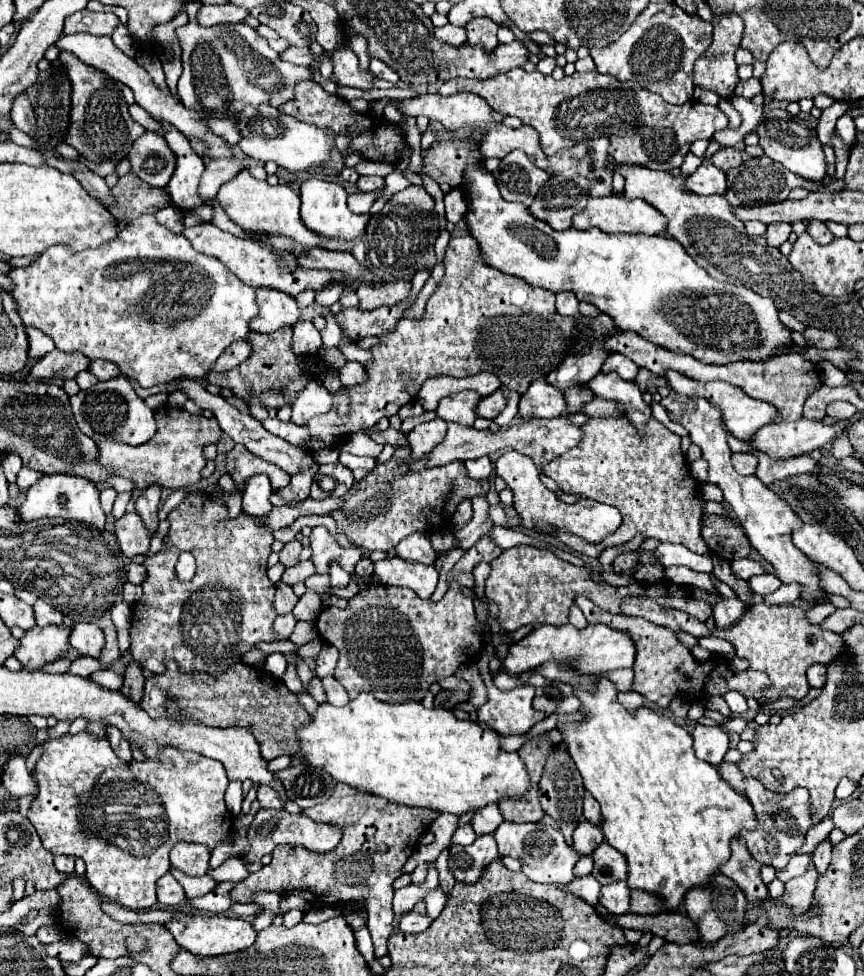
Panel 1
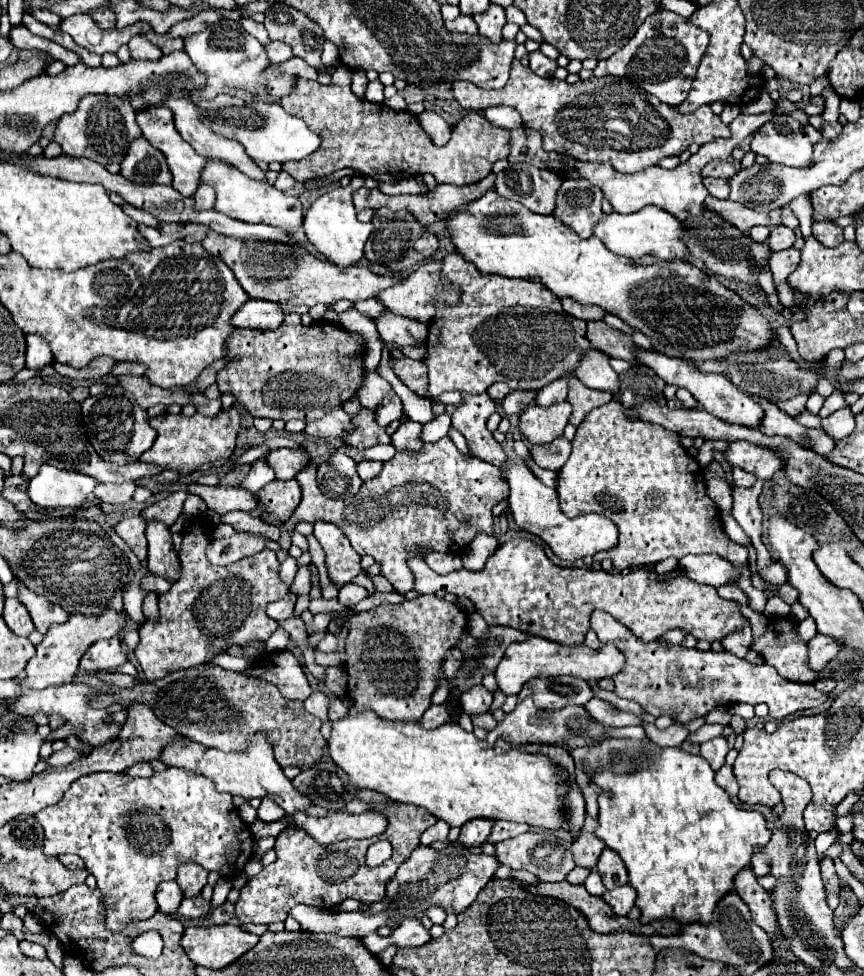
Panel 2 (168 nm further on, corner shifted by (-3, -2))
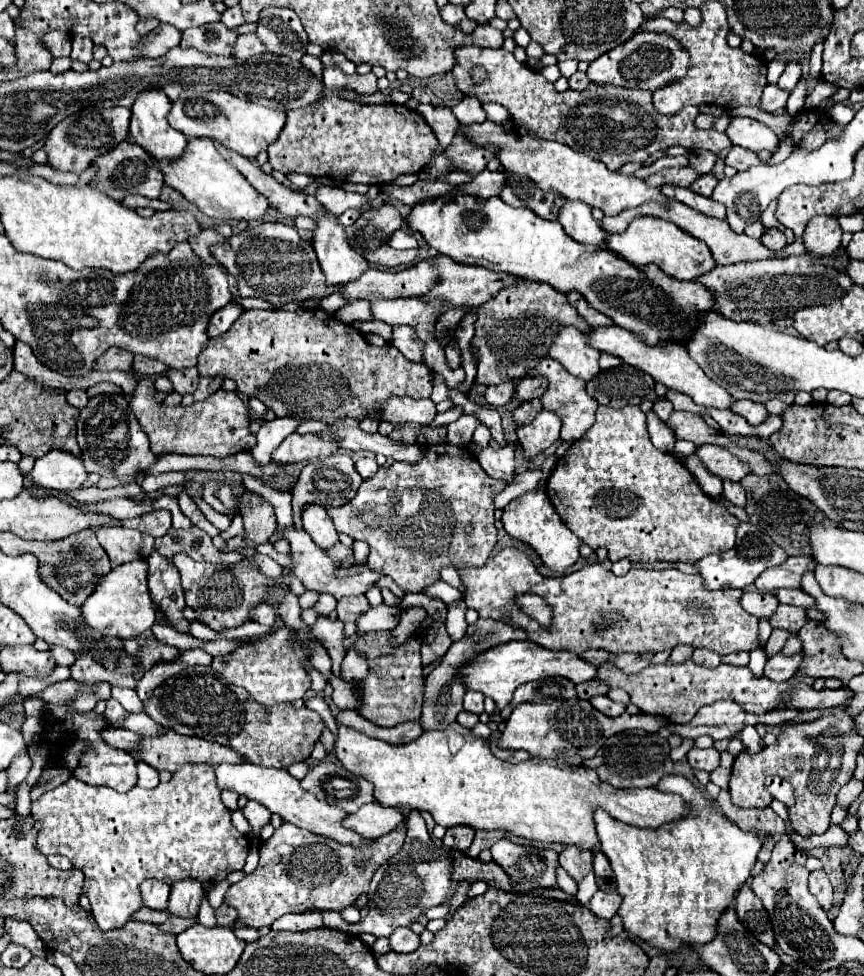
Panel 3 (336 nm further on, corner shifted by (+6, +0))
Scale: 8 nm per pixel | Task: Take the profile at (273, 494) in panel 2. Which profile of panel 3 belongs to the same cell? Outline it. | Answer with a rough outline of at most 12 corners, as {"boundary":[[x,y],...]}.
{"boundary":[[257,492],[241,496],[243,536],[227,542],[225,550],[257,546],[275,530],[275,510]]}

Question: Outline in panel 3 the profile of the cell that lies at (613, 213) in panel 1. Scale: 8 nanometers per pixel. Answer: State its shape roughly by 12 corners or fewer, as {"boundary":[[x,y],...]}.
{"boundary":[[639,216],[605,246],[695,280],[715,268],[705,242],[663,218]]}

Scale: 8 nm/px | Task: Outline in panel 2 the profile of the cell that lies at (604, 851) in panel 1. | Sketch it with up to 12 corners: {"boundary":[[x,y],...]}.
{"boundary":[[610,848],[598,860],[608,890],[628,884],[624,862]]}

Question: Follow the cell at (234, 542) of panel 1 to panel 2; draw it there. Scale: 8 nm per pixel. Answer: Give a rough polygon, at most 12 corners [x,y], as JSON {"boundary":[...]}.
{"boundary":[[196,522],[182,578],[140,626],[148,682],[268,640],[286,596],[270,550],[228,566]]}

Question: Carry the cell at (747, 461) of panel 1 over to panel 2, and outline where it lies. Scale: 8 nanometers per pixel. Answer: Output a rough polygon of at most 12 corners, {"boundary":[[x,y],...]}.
{"boundary":[[740,468],[732,470],[734,484],[742,488],[754,486],[756,478]]}

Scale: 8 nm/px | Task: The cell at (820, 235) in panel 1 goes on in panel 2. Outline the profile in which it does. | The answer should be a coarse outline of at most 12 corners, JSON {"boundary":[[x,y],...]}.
{"boundary":[[832,220],[814,222],[814,238],[836,248],[844,242],[842,228]]}

